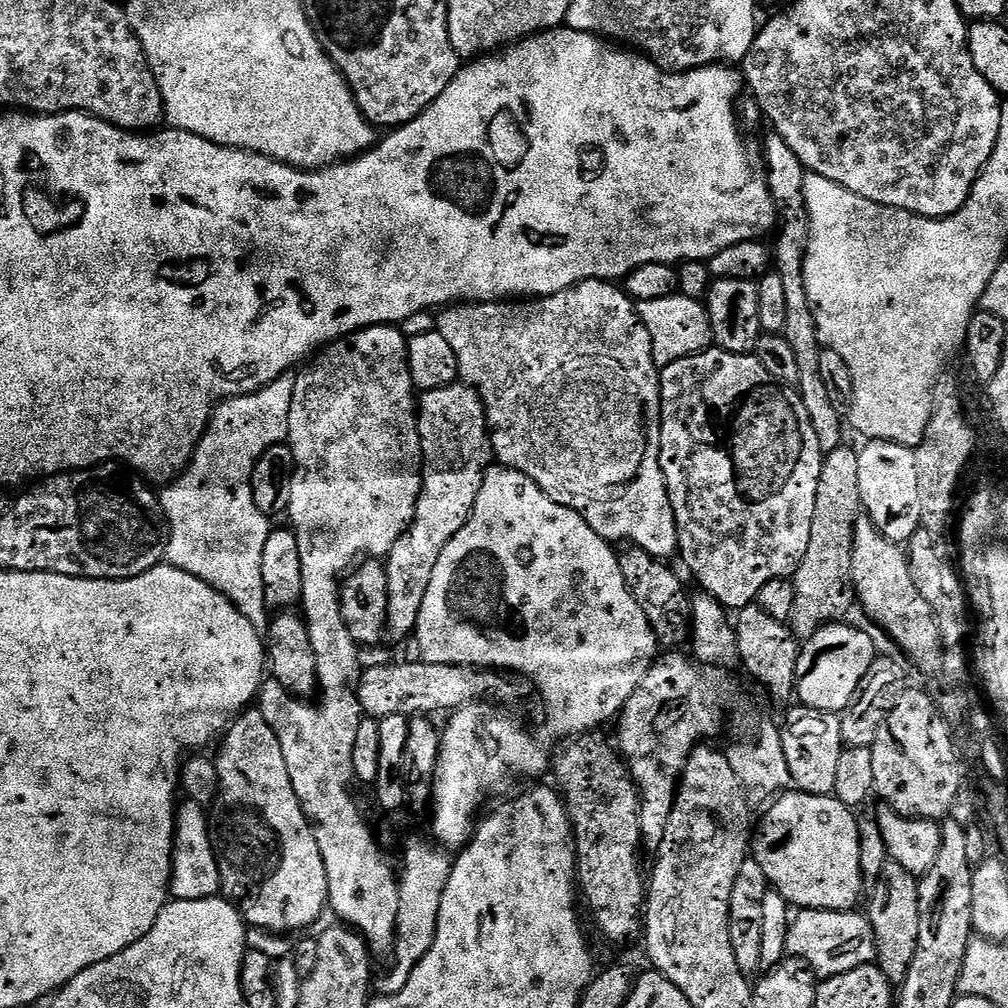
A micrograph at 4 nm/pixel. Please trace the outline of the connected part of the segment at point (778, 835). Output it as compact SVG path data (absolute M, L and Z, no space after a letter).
M789 790L773 799L767 805L764 817L759 817L758 827L755 829L752 842L750 845L751 859L758 862L758 866L762 866L762 874L766 874L769 885L778 894L782 894L782 898L788 900L789 905L795 906L797 909L820 908L823 912L851 912L857 907L856 904L860 900L860 887L866 884L864 879L864 871L860 868L860 859L858 858L858 842L860 835L858 834L858 816L853 809L847 808L843 802L837 800L835 795L815 796L814 794L806 794L799 790Z

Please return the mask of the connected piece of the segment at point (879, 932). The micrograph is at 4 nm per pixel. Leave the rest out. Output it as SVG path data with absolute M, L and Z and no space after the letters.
M887 863L882 874L874 881L872 901L866 907L868 921L876 935L875 963L882 974L893 986L903 984L910 970L910 962L914 962L914 950L918 950L918 922L920 921L920 899L918 890L920 882L902 866Z

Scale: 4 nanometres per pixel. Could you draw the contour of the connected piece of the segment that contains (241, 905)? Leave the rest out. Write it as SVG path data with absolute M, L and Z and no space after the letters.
M252 706L232 721L219 748L220 756L215 761L220 792L210 808L210 831L212 847L220 861L223 895L240 909L245 925L253 929L277 934L304 932L329 907L328 875L318 850L315 827L304 813L298 794L294 794L294 782L290 782L286 758L282 756L282 742L270 730L270 722L266 722L259 707Z

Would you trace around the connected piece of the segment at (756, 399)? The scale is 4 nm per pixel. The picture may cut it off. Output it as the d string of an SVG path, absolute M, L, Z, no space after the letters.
M712 346L695 356L687 356L673 364L663 365L660 374L660 475L666 482L670 506L676 519L676 543L679 559L684 559L692 576L703 591L713 596L728 610L739 610L759 597L762 586L771 580L795 577L802 558L806 558L806 546L810 546L810 530L814 522L814 502L818 498L818 478L822 474L826 453L819 448L818 437L811 424L811 416L803 404L803 398L795 387L782 384L758 362L755 354L734 356L730 352Z

